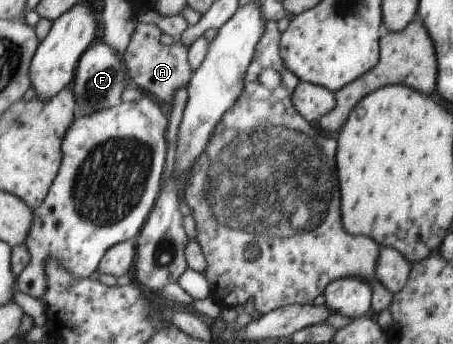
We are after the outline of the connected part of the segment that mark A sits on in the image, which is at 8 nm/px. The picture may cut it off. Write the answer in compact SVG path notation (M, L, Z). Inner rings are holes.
M137 23L134 36L122 55L122 61L127 68L128 79L144 94L154 95L155 99L166 104L172 104L176 90L190 83L193 67L189 63L189 49L175 39L173 45L162 45L159 38L162 32L155 24Z

